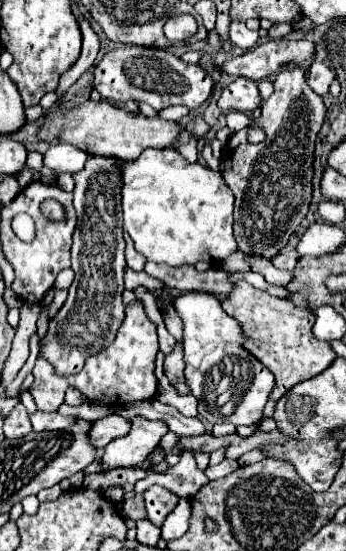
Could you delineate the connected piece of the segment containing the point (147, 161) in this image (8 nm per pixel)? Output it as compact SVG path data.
M173 147L171 149L149 149L145 151L135 163L125 163L123 167L123 213L125 213L125 231L131 235L131 239L135 241L135 249L139 253L143 253L149 261L157 261L157 263L167 263L173 267L179 265L195 265L197 261L221 261L225 257L229 257L237 243L233 239L233 195L231 189L227 187L227 183L223 183L223 177L219 171L213 171L201 163L189 163L183 155L179 155Z

